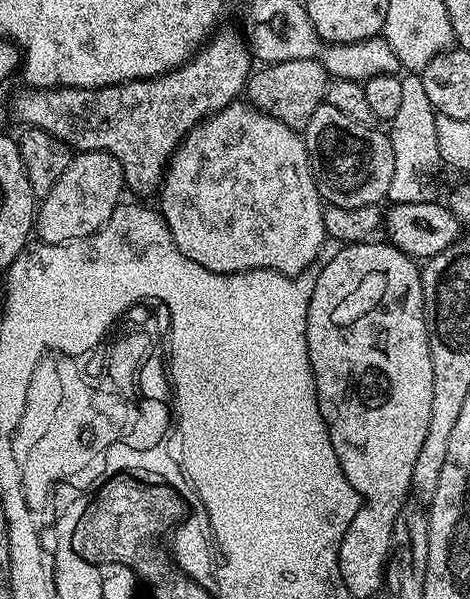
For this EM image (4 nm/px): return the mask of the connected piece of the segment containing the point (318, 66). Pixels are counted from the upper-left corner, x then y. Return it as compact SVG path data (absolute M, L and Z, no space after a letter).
M286 58L276 60L265 70L257 69L248 79L246 98L256 109L268 114L274 120L302 132L310 124L310 116L325 105L328 96L330 75L319 58Z

